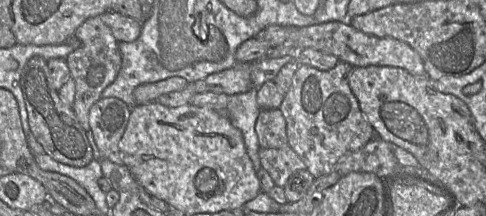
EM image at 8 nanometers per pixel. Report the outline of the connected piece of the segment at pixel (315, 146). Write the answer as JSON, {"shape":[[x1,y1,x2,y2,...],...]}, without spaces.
{"shape":[[340,60,328,71,300,64,294,74,292,85,279,107,286,120,288,144,314,178,328,174,340,157,359,150,372,138,373,127,361,112,359,102,349,85,349,73,352,68,349,63]]}

